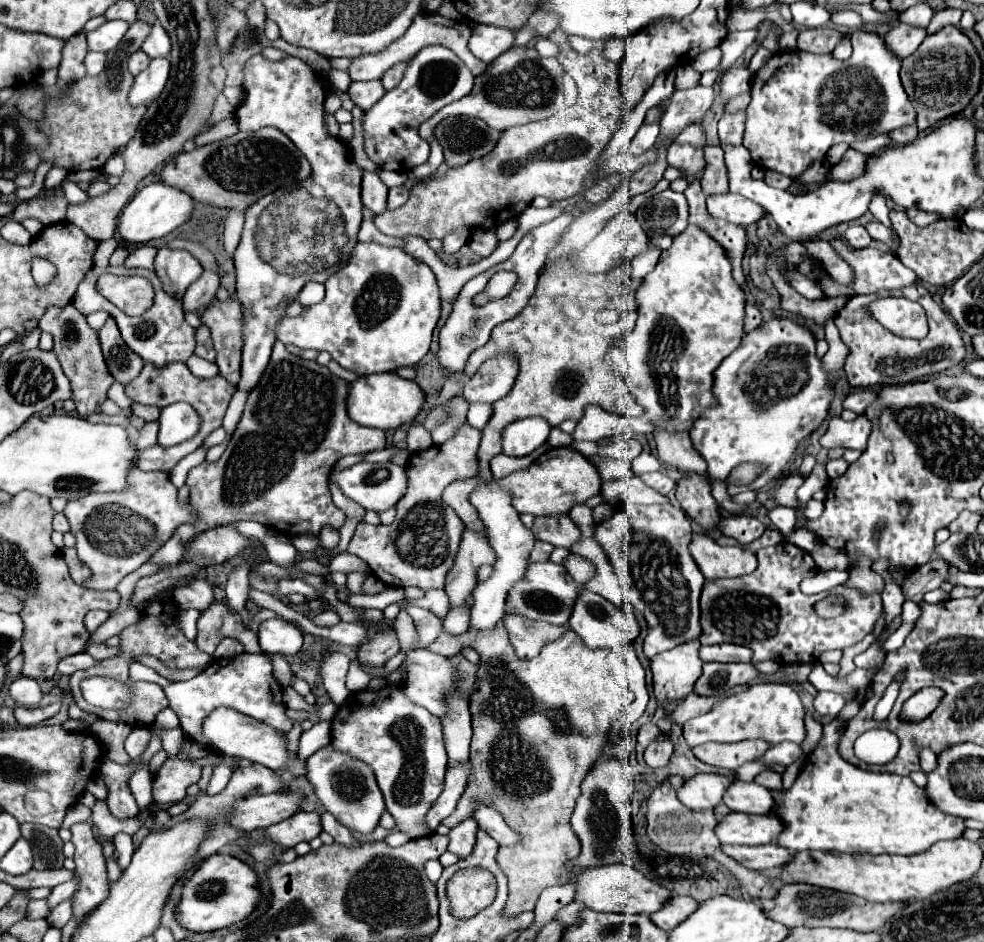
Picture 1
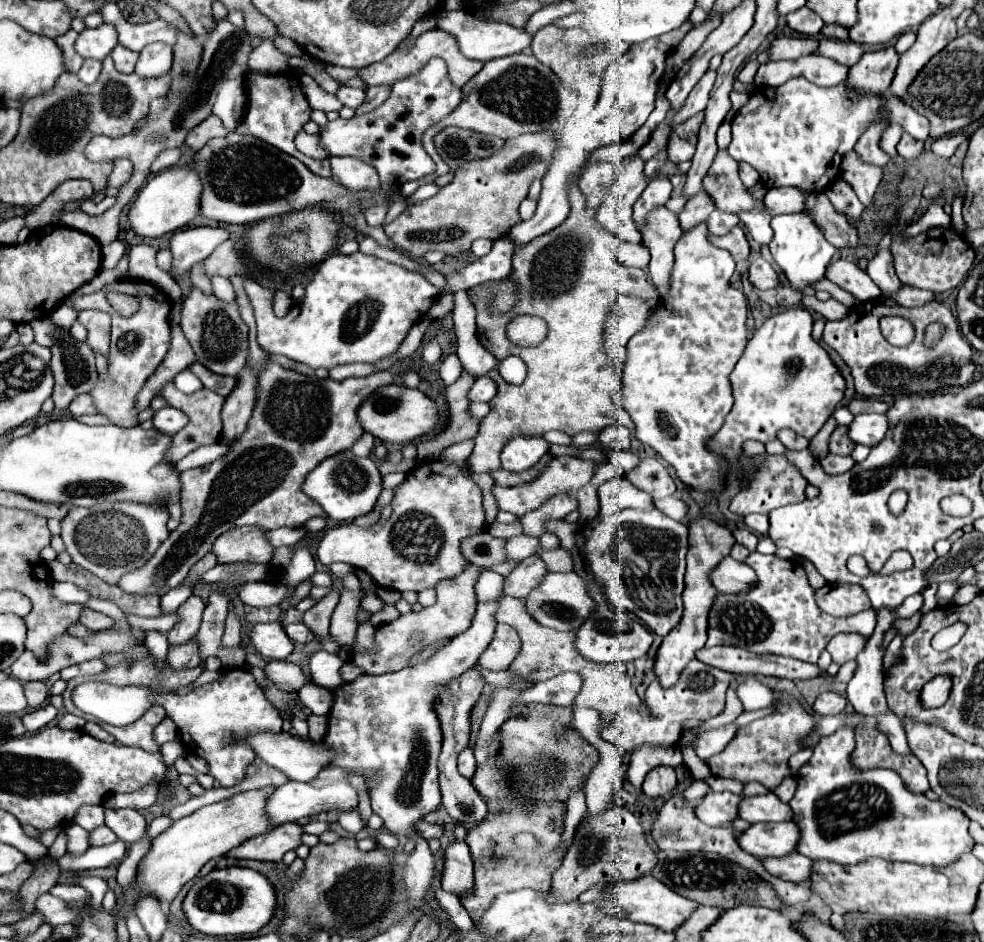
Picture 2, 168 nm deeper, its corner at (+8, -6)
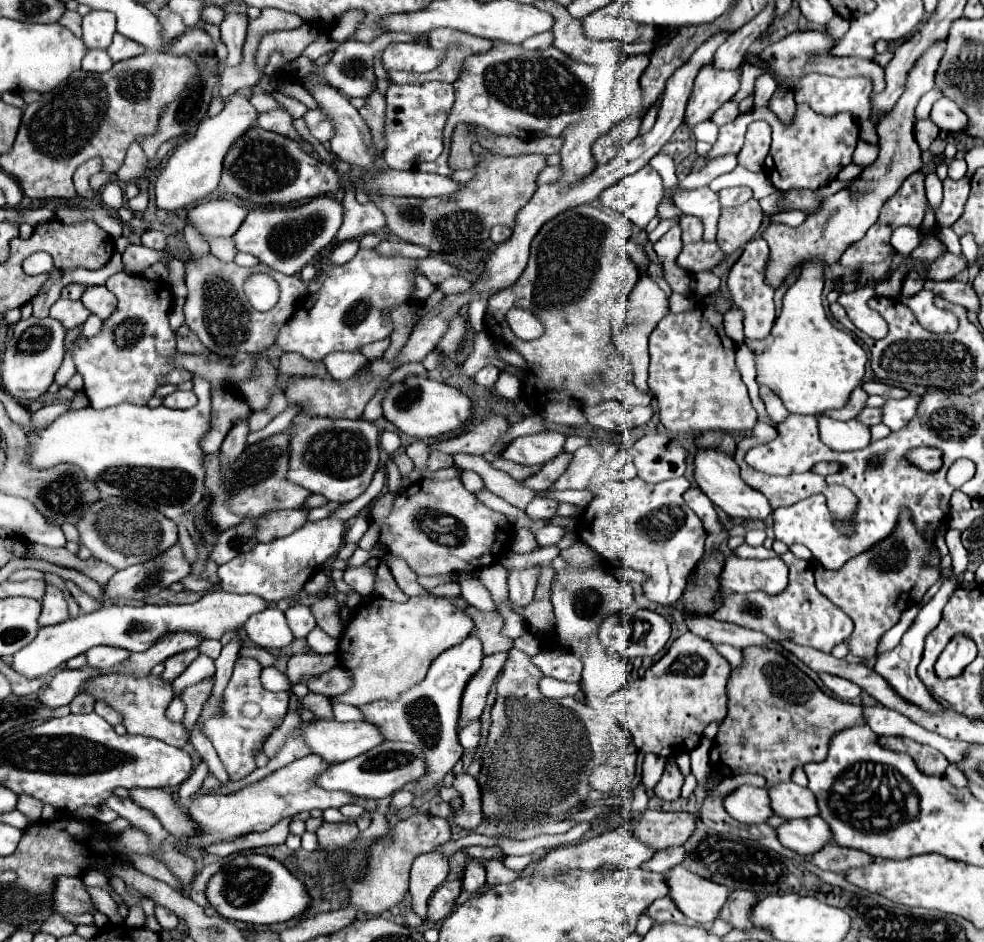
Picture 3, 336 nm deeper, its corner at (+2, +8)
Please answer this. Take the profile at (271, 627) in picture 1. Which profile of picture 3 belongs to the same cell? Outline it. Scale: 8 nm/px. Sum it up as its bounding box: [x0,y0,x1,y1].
[245,607,293,649]

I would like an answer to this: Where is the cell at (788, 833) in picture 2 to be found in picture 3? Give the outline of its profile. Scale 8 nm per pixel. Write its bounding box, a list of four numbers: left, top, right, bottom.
[775,815,833,855]

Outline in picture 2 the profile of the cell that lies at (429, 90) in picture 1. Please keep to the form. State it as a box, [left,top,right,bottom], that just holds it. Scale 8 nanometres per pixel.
[319,59,461,189]

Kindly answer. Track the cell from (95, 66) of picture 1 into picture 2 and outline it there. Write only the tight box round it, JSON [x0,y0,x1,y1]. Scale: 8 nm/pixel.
[77,59,101,85]

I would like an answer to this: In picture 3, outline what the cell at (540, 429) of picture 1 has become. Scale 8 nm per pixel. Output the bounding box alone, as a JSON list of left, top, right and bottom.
[503,431,565,465]

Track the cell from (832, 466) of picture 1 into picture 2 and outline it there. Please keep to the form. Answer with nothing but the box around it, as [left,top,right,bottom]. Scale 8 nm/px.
[821,453,855,475]

